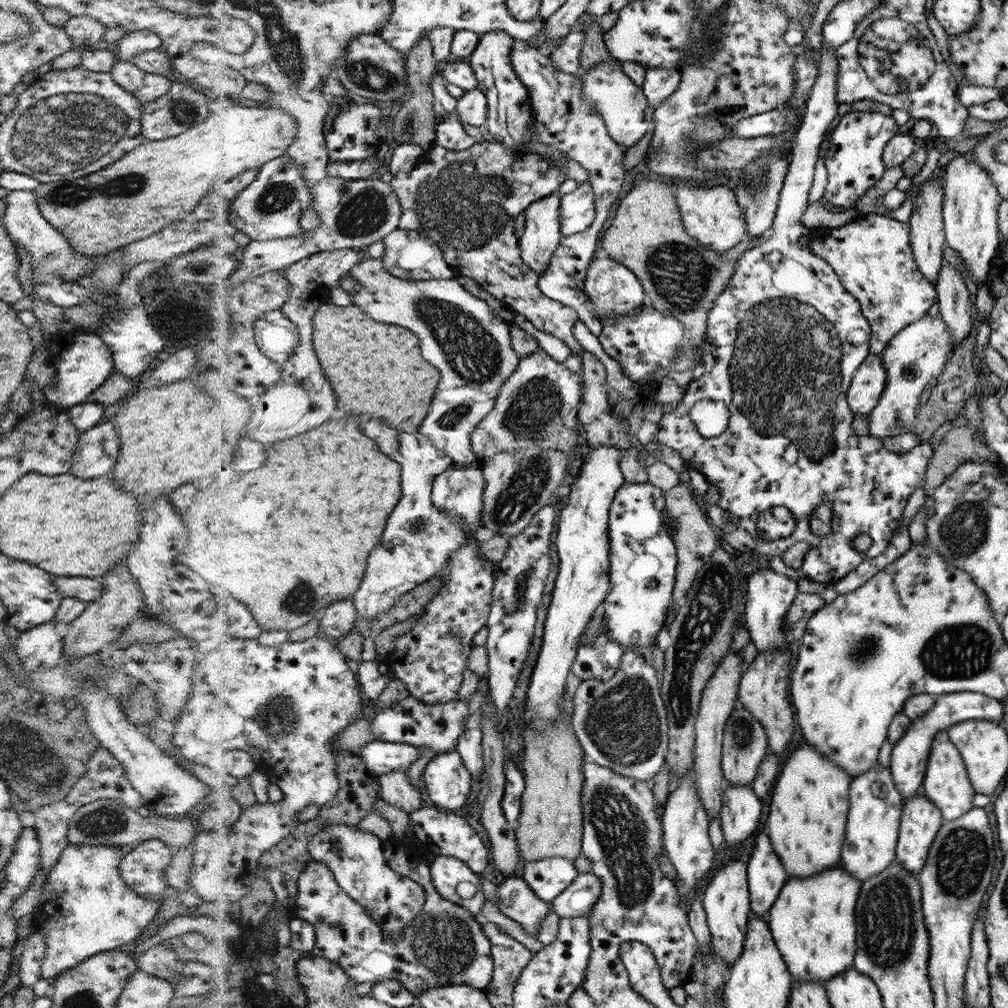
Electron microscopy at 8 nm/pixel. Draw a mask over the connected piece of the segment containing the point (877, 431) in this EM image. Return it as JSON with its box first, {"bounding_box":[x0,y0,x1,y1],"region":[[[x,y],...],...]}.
{"bounding_box":[868,313,955,440],"region":[[[927,313],[892,338],[888,348],[880,354],[887,369],[887,386],[874,411],[868,415],[869,436],[881,440],[914,431],[920,394],[928,388],[930,380],[938,379],[943,374],[949,361],[948,354],[953,352],[955,346],[953,334],[939,314],[932,317]]]}

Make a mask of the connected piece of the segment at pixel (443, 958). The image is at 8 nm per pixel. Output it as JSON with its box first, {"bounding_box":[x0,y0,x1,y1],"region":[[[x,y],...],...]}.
{"bounding_box":[295,848,495,998],"region":[[[390,848],[386,849],[385,854],[393,869],[396,869],[402,876],[413,878],[426,889],[427,904],[419,919],[404,931],[402,941],[390,939],[388,933],[384,933],[384,926],[380,925],[380,922],[368,913],[367,906],[360,904],[355,900],[355,897],[348,895],[347,890],[337,880],[335,872],[326,863],[314,859],[300,875],[299,896],[295,911],[296,918],[312,922],[316,927],[318,944],[316,950],[313,950],[314,954],[336,962],[359,984],[400,980],[418,998],[424,991],[440,985],[468,985],[477,989],[485,989],[490,986],[495,978],[495,958],[492,957],[492,947],[494,946],[491,944],[491,938],[487,936],[486,920],[482,918],[482,915],[476,916],[466,910],[464,906],[448,900],[438,891],[433,879],[431,864],[426,861],[426,857],[423,855],[418,854],[417,857],[414,857],[406,849],[394,851]]]}

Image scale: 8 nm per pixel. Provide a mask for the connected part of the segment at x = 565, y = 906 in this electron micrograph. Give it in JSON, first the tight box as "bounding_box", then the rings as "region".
{"bounding_box":[552,873,603,918],"region":[[[579,873],[574,882],[552,903],[559,918],[587,917],[603,894],[603,881],[595,873]]]}

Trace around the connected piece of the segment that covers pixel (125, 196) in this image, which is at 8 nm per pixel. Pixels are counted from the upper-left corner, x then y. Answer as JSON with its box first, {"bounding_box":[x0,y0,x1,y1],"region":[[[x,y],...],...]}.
{"bounding_box":[33,103,299,257],"region":[[[246,103],[224,110],[216,110],[212,106],[210,110],[212,114],[188,132],[167,139],[147,140],[104,170],[70,182],[58,180],[40,183],[33,191],[42,216],[56,230],[60,230],[78,252],[89,257],[108,254],[116,248],[150,236],[150,232],[154,234],[168,227],[168,224],[183,220],[194,212],[212,185],[226,184],[238,174],[252,168],[262,168],[271,160],[286,155],[299,138],[299,120],[282,107]]]}

